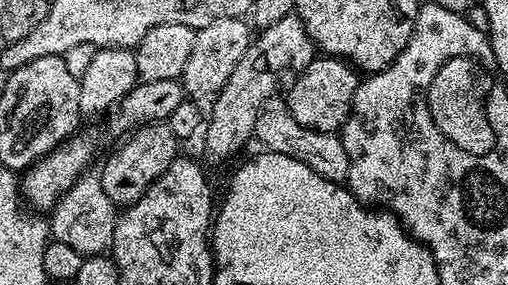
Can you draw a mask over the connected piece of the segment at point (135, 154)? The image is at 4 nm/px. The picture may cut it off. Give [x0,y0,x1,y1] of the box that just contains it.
[98,123,181,207]

